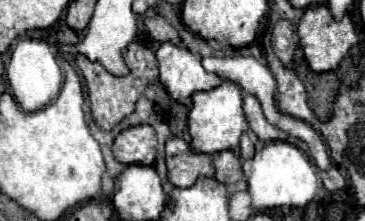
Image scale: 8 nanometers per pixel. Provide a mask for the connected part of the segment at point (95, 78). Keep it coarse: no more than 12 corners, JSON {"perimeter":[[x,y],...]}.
{"perimeter":[[128,44],[128,76],[76,56],[88,86],[92,116],[112,130],[132,114],[154,78],[154,52]]}

